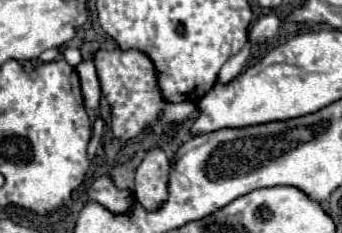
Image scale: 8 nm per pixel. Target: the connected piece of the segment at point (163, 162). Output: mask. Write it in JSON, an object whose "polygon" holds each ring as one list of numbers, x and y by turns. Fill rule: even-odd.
{"polygon":[[161,147,147,151,135,173,135,199,145,209,155,209,167,199,169,159]]}

